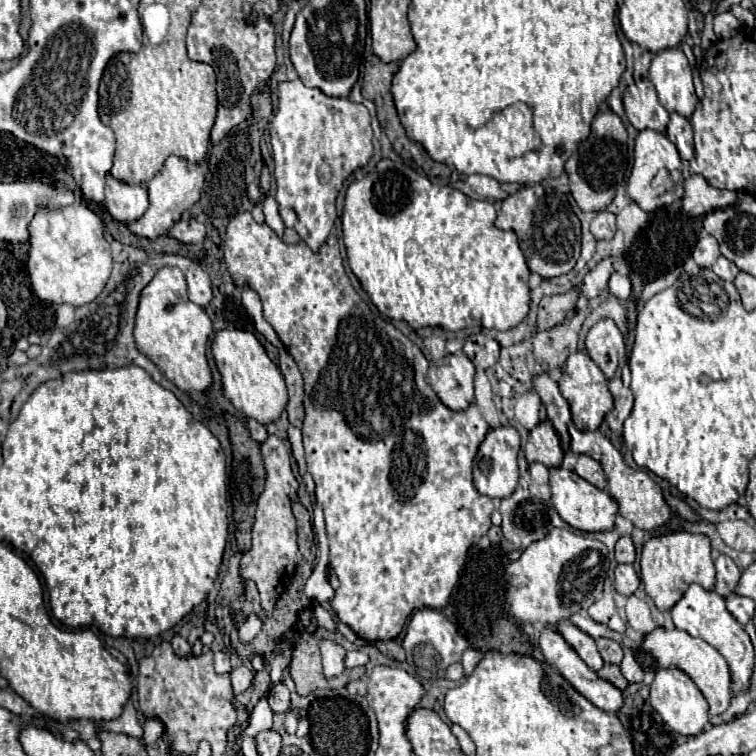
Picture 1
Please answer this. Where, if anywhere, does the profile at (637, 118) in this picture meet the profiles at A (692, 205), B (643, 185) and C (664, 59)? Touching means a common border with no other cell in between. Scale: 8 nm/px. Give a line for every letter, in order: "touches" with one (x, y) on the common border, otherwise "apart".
A: apart
B: touches (652, 129)
C: touches (657, 96)

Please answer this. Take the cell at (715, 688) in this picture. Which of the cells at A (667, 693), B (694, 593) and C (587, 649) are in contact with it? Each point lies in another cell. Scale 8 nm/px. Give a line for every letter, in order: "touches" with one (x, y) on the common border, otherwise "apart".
A: touches (693, 682)
B: touches (713, 648)
C: apart

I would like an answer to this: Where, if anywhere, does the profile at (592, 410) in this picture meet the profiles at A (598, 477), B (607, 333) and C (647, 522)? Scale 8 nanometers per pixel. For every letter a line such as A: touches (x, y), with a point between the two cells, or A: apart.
A: apart
B: touches (596, 364)
C: touches (582, 430)

